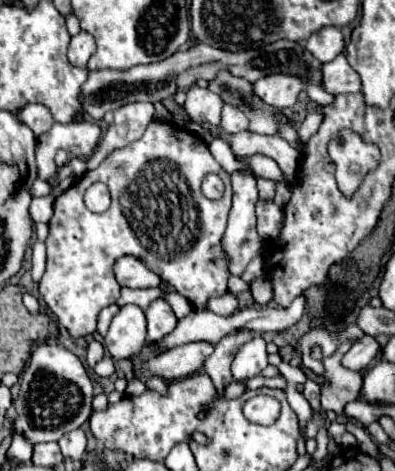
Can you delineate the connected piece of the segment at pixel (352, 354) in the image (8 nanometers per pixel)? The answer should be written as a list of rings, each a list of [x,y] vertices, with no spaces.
[[[365,335],[361,341],[357,341],[345,355],[343,355],[343,367],[353,369],[353,371],[361,371],[363,367],[367,367],[379,353],[379,341],[371,335]]]

